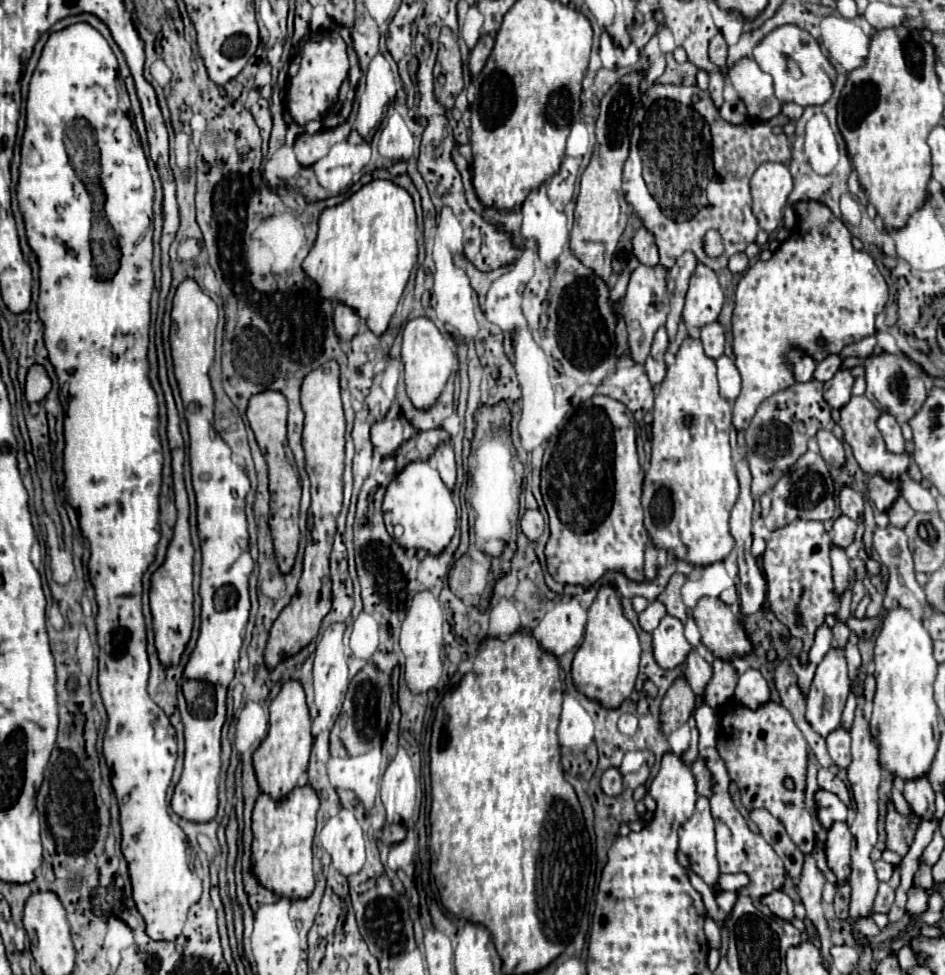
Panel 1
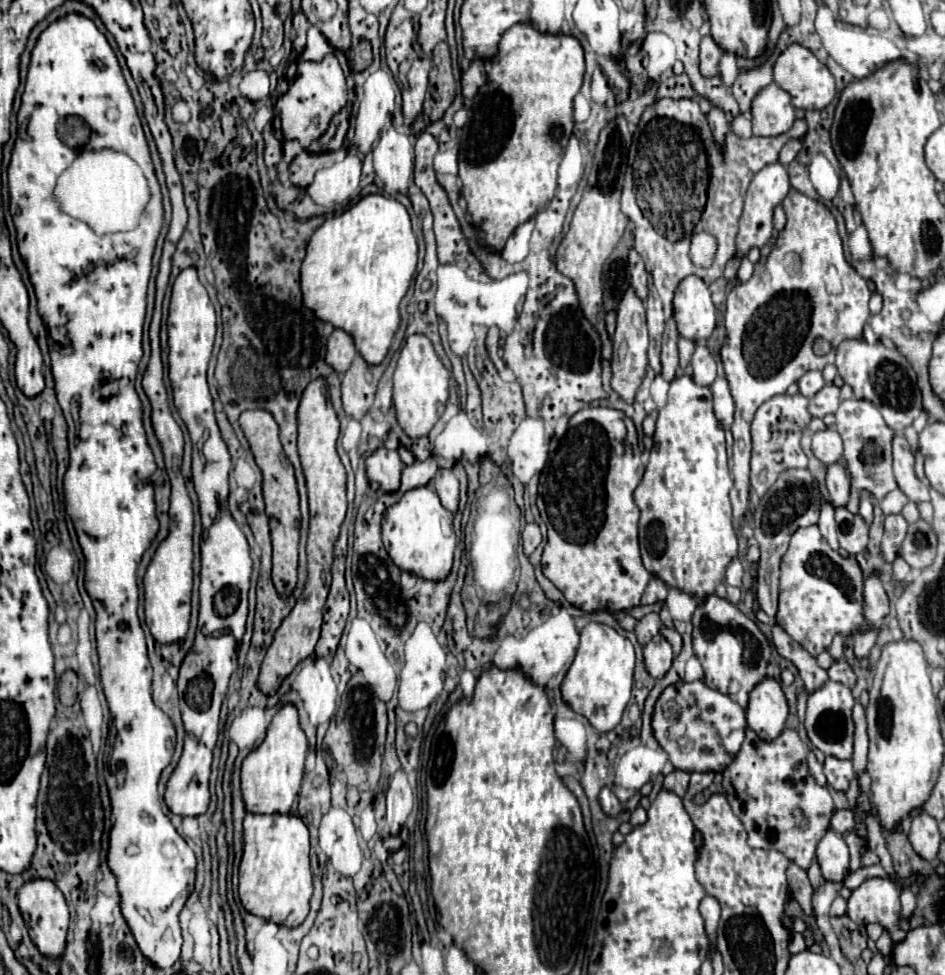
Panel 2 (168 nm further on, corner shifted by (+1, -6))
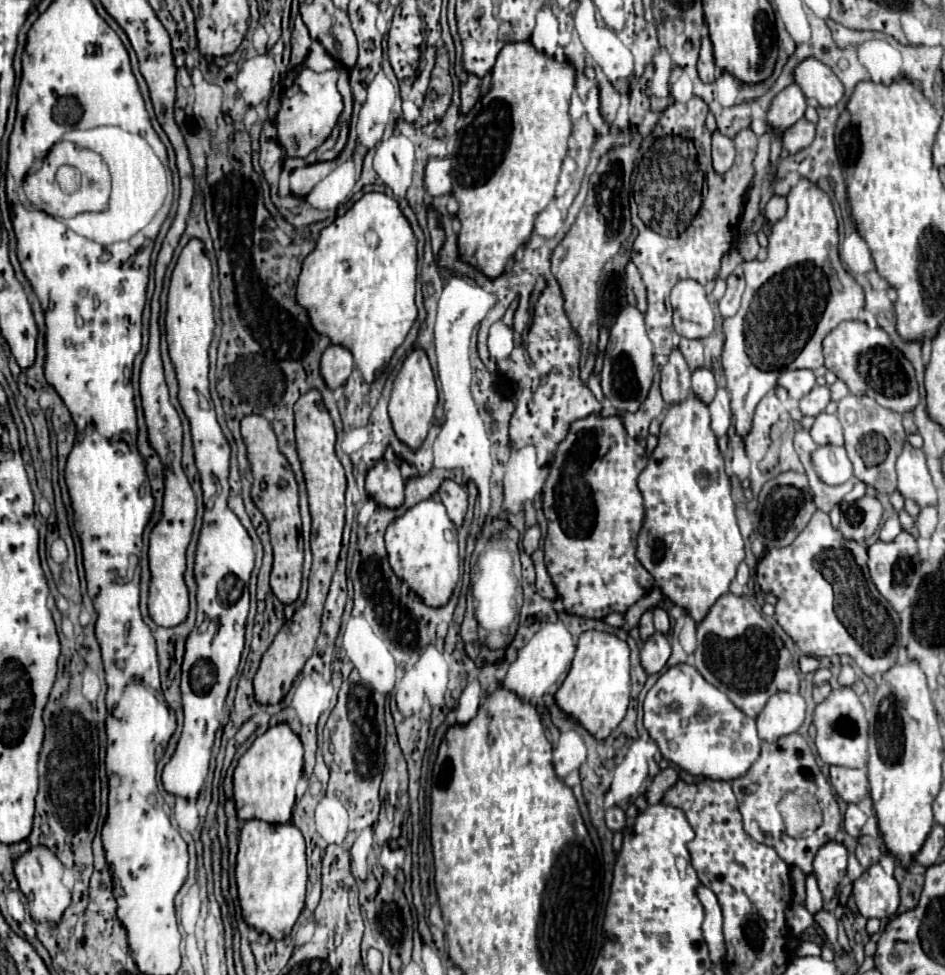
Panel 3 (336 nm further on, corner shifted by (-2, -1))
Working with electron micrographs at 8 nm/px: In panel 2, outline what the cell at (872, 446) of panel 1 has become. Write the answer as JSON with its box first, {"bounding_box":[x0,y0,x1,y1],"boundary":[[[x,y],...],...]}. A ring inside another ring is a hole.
{"bounding_box":[835,400,897,512],"boundary":[[[843,400],[839,404],[839,410],[835,412],[835,430],[843,438],[845,446],[845,460],[851,472],[851,498],[847,504],[849,512],[859,512],[859,492],[869,490],[877,500],[883,500],[883,496],[897,488],[895,474],[891,468],[891,440],[895,432],[885,424],[881,412],[867,400]]]}

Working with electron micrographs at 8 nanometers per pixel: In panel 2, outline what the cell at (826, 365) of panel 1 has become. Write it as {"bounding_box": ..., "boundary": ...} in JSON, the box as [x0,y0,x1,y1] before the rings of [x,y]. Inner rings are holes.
{"bounding_box":[799,372,825,398],"boundary":[[[807,372],[805,376],[799,378],[799,392],[807,398],[813,398],[823,386],[825,386],[825,380],[821,372]]]}

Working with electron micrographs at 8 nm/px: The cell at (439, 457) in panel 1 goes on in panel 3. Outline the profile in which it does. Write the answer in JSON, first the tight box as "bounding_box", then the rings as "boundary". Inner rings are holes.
{"bounding_box":[438,479,468,529],"boundary":[[[448,479],[448,481],[442,483],[438,495],[440,495],[440,501],[444,503],[444,507],[448,509],[448,515],[452,519],[452,523],[460,529],[460,525],[464,521],[464,515],[466,515],[466,509],[468,509],[466,491],[462,489],[462,485]]]}

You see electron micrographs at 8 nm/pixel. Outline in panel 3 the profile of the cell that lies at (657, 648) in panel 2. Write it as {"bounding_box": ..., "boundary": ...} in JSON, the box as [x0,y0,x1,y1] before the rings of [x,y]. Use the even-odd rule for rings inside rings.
{"bounding_box":[640,631,670,675],"boundary":[[[656,631],[640,649],[640,661],[646,675],[662,671],[668,657],[670,657],[670,643],[666,635],[662,635],[660,631]]]}

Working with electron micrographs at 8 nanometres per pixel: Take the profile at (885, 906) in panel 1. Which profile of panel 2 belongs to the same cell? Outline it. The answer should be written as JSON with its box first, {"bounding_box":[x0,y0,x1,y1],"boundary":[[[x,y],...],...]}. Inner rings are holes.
{"bounding_box":[847,878,905,944],"boundary":[[[869,878],[851,892],[847,916],[857,924],[877,922],[889,930],[895,944],[905,940],[905,932],[899,928],[901,904],[897,886],[885,878]]]}

